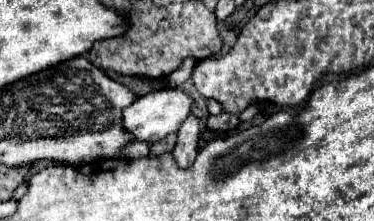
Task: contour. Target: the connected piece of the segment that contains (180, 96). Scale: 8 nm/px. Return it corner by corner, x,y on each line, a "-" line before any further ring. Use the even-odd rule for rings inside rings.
155,90
149,92
145,96
139,96
131,106
127,106
123,110
123,128
133,136
135,142
147,142
147,144
155,144
161,138
165,138
167,134
173,134
179,130
181,122
191,114
191,106
193,100
179,90

